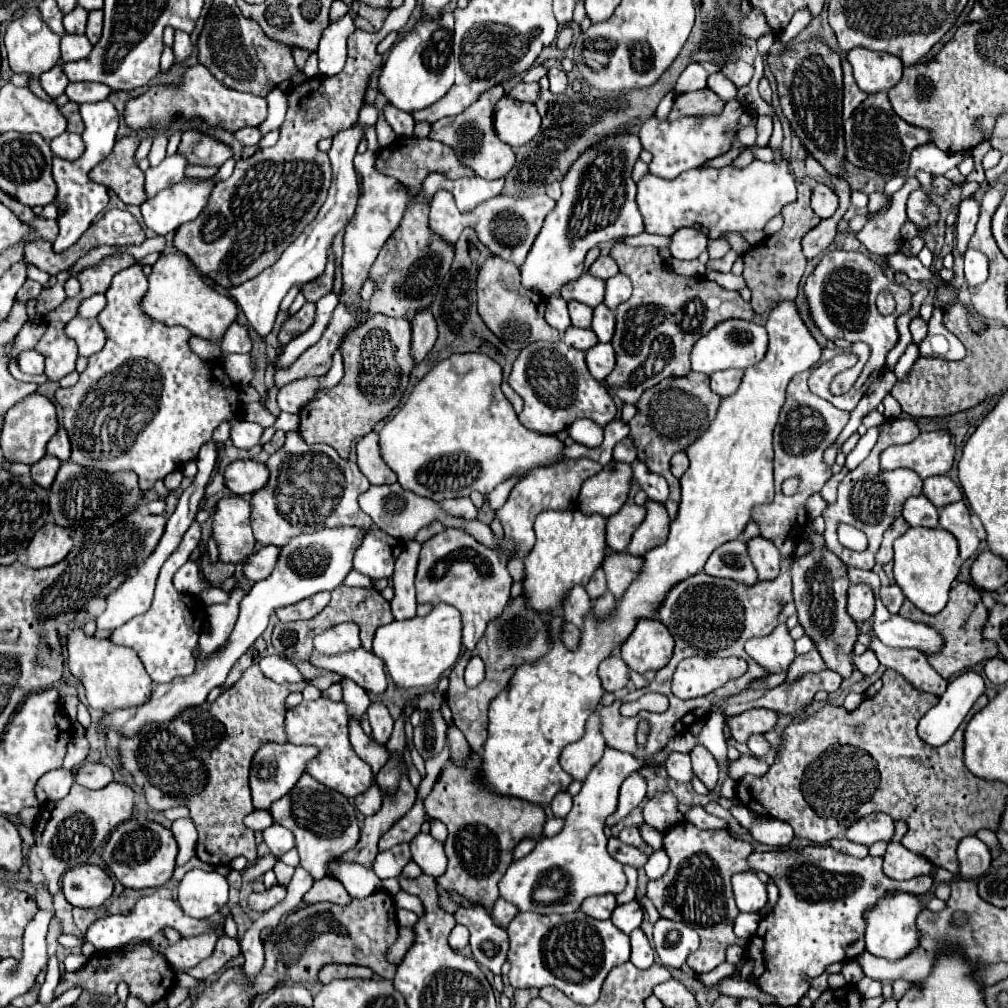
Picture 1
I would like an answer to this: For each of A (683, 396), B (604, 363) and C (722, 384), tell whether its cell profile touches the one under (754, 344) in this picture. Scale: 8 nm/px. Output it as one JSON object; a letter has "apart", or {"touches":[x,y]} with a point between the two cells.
{"A":{"touches":[700,373]},"B":"apart","C":{"touches":[726,369]}}

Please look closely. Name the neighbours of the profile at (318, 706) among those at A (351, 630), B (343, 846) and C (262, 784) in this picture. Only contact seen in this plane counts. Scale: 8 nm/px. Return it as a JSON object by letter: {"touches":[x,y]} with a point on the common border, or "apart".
{"A":"apart","B":{"touches":[327,786]},"C":{"touches":[305,745]}}

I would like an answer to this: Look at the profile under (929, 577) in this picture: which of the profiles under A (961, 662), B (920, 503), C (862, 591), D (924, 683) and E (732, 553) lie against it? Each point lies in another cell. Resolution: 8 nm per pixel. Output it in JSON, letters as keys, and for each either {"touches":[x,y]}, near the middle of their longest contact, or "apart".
{"A":{"touches":[927,612]},"B":{"touches":[924,526]},"C":"apart","D":"apart","E":"apart"}

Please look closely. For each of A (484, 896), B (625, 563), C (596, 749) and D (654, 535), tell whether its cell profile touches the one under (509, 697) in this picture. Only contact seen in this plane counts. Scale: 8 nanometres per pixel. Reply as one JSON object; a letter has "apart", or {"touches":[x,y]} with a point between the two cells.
{"A":{"touches":[497,794]},"B":{"touches":[632,581]},"C":{"touches":[573,742]},"D":{"touches":[659,544]}}

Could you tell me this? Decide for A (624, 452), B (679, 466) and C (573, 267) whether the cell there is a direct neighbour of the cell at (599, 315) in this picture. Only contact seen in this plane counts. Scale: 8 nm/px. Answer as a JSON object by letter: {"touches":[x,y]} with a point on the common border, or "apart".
{"A":"apart","B":"apart","C":"apart"}

